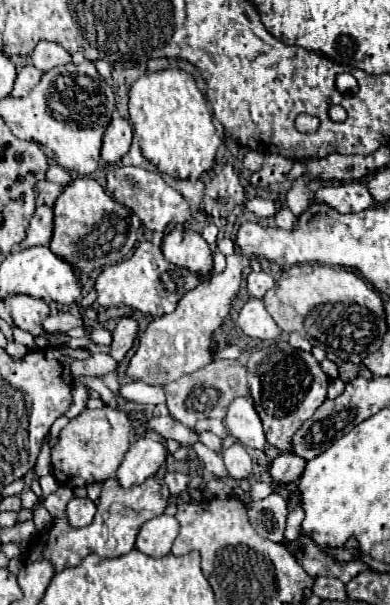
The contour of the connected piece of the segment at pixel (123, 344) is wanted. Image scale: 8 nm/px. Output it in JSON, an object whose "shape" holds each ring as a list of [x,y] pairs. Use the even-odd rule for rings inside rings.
{"shape":[[[123,317],[117,327],[111,331],[111,357],[115,361],[121,361],[125,357],[125,353],[133,347],[133,341],[137,337],[137,323],[131,317]]]}

